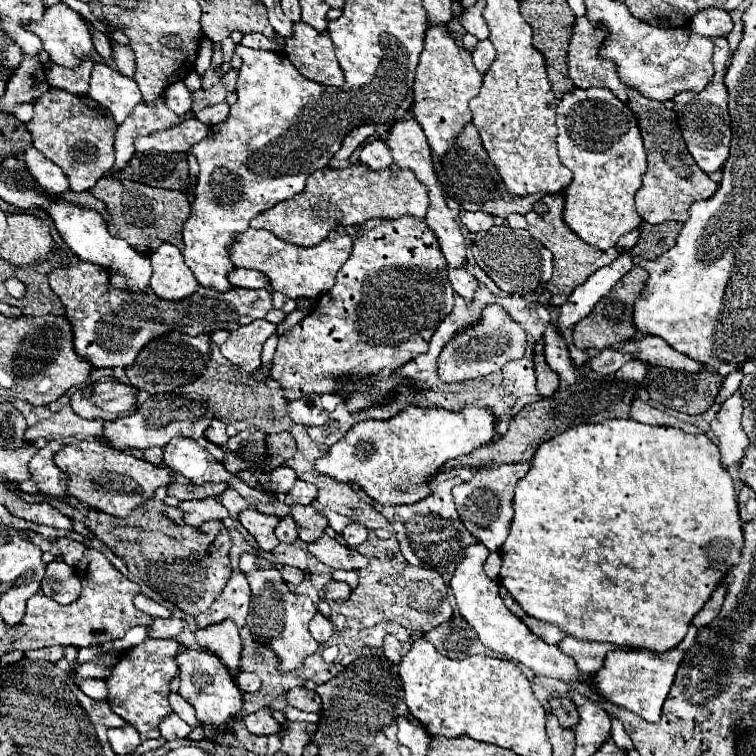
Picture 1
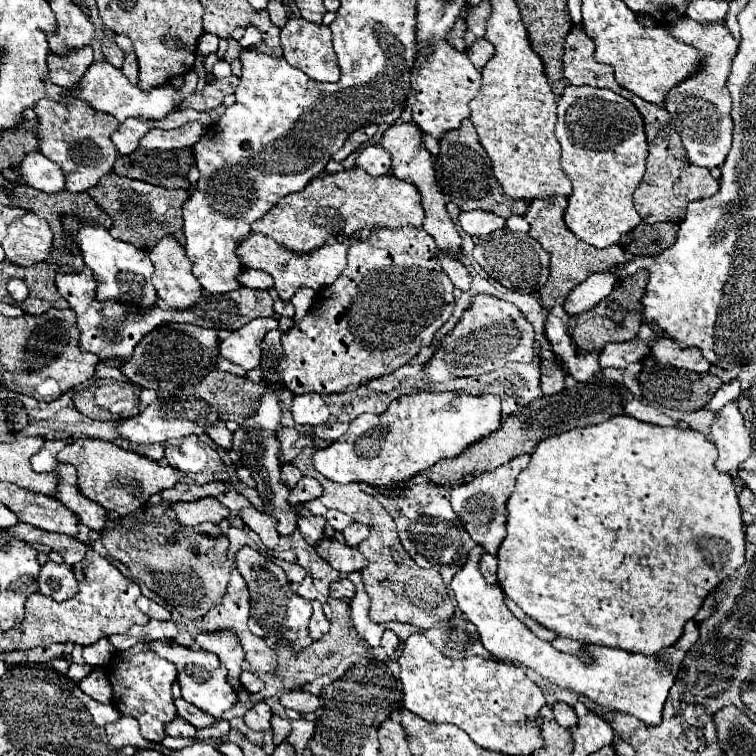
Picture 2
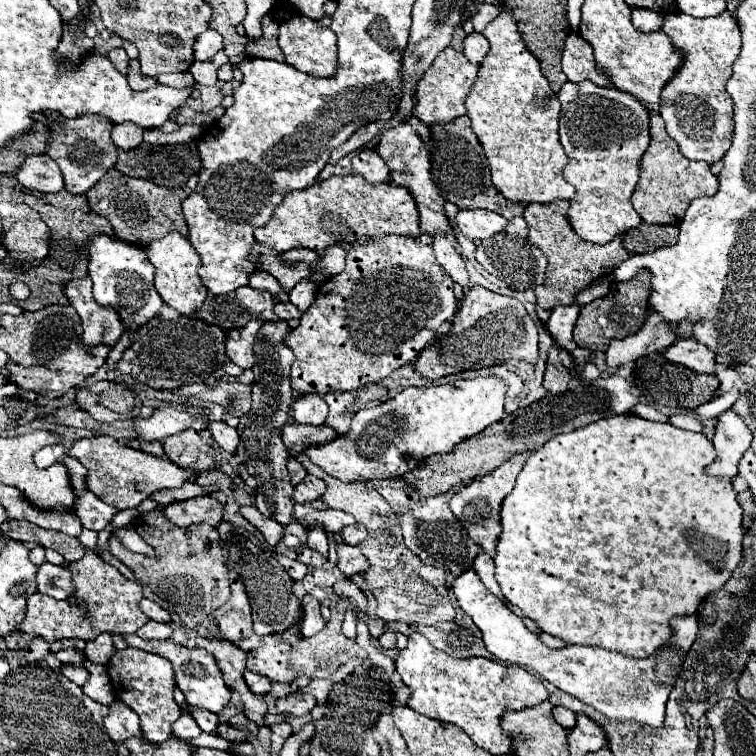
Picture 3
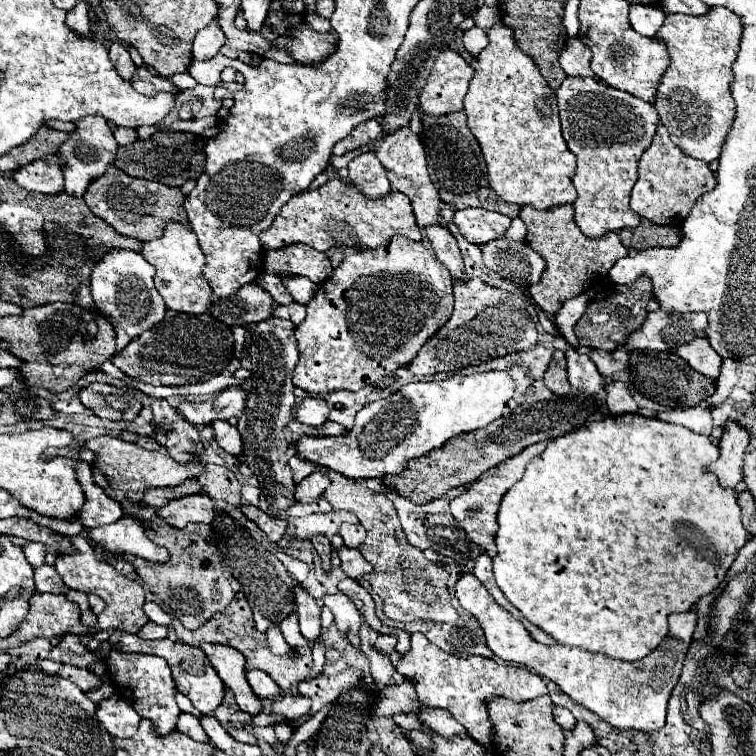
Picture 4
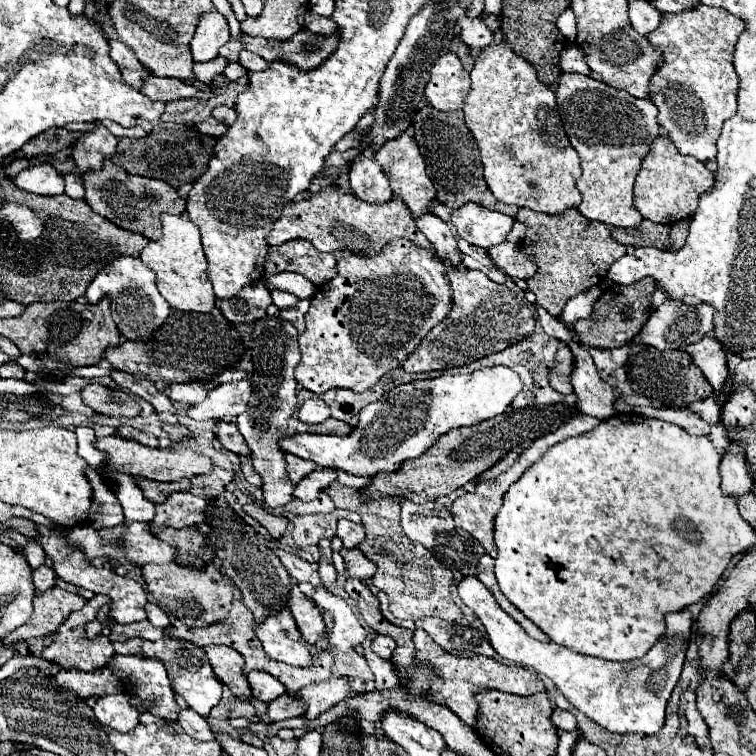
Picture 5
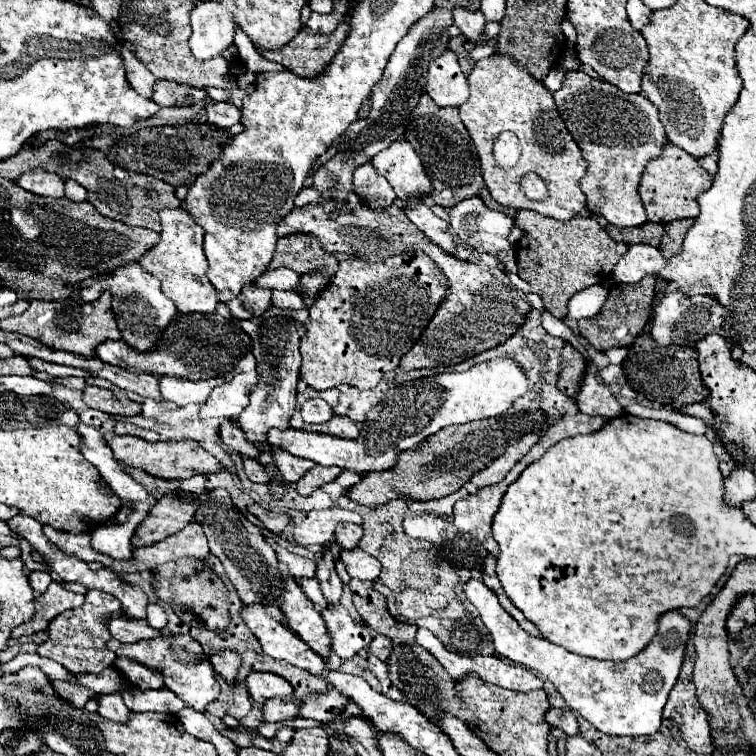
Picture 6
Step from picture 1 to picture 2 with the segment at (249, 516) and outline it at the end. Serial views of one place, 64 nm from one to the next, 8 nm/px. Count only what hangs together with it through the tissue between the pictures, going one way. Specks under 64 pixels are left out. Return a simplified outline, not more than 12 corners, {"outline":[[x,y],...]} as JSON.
{"outline":[[254,506],[240,518],[262,538],[266,548],[278,546],[280,534],[272,516]]}

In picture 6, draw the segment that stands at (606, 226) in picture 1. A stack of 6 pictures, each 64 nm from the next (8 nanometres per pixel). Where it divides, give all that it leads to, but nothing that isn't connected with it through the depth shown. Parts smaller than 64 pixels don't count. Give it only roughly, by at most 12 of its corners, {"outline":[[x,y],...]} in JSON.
{"outline":[[580,70],[554,102],[588,162],[588,208],[646,224],[658,108]]}

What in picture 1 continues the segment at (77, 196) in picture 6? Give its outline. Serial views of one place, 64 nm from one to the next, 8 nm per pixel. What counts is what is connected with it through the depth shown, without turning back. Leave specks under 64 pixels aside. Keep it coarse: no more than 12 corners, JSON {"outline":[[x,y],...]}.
{"outline":[[52,88],[26,124],[72,192],[112,170],[116,122]]}

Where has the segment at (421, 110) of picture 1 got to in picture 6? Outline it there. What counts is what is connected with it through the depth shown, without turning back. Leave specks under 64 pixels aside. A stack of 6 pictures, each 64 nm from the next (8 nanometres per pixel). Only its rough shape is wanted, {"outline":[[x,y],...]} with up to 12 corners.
{"outline":[[452,50],[428,66],[424,90],[444,108],[468,98],[468,82]]}

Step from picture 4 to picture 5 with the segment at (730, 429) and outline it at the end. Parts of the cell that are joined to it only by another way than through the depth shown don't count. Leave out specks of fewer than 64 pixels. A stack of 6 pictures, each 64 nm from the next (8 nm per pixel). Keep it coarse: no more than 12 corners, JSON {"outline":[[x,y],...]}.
{"outline":[[732,442],[722,456],[724,496],[752,492],[754,478],[744,448]]}

